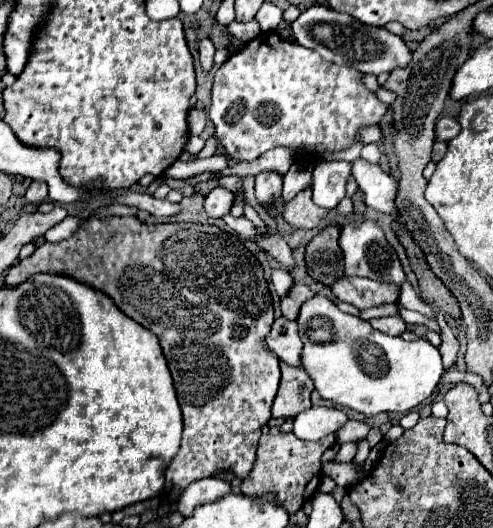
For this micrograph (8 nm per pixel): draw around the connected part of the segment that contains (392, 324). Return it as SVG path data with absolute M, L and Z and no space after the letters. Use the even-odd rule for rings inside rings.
M397 314L397 316L389 316L389 318L373 318L373 320L369 320L369 322L371 322L373 328L377 328L377 330L381 330L381 332L385 332L385 334L391 334L391 336L399 336L399 334L403 334L405 328L407 328L405 320L403 320L399 314Z

